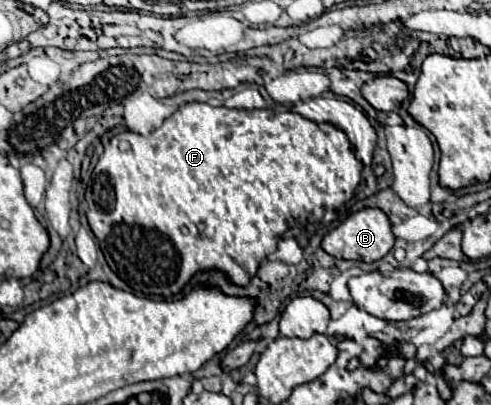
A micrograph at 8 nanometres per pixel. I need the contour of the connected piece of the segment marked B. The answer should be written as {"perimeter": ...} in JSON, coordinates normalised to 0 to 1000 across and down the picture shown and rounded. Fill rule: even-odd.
{"perimeter":[[[737,516],[721,531],[713,531],[697,556],[688,556],[680,570],[672,570],[656,590],[656,615],[672,625],[684,640],[721,640],[721,644],[770,644],[778,640],[802,605],[802,580],[794,565],[794,546],[782,521],[774,516]]]}

